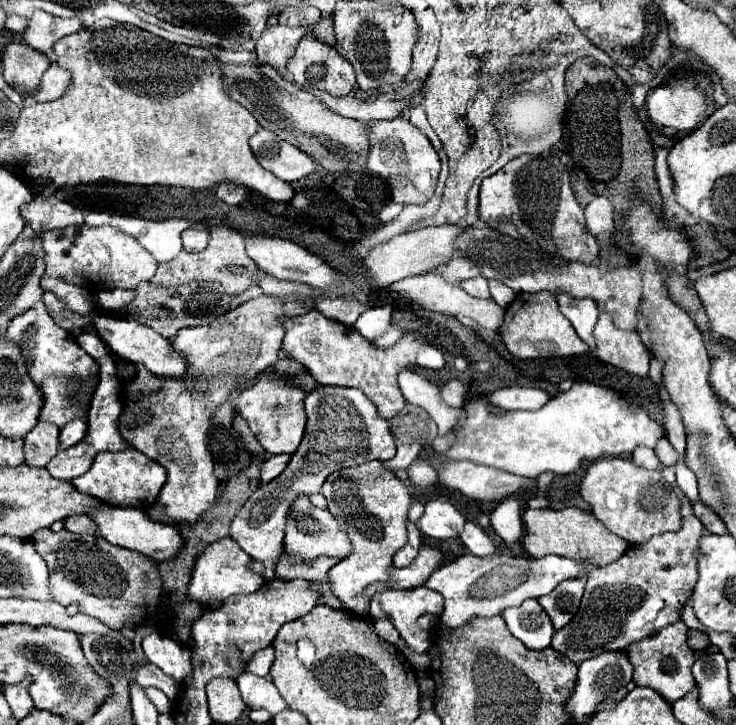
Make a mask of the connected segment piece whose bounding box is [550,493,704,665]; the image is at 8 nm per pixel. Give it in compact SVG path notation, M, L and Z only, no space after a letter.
M682 493L680 497L682 497L682 509L686 509L686 517L678 533L660 533L642 545L630 545L622 559L602 569L592 569L588 573L582 605L574 615L574 619L566 627L554 633L550 645L554 651L558 651L562 657L578 665L584 659L602 655L602 651L624 651L630 643L656 635L658 631L662 631L662 627L680 621L682 609L694 591L694 581L698 581L698 541L704 535L704 527L694 517L690 501Z

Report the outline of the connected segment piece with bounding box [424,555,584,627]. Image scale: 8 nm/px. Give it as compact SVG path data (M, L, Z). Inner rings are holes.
M462 555L456 561L436 569L424 587L438 591L444 597L442 623L448 627L462 627L474 615L494 617L506 607L518 607L526 599L538 599L550 593L560 581L574 579L584 573L584 565L566 557L546 555L542 559L532 557L512 557L512 555L492 555L474 557Z

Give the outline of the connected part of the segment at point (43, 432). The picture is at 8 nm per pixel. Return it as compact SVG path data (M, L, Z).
M38 423L24 439L24 455L28 467L46 467L58 453L58 427L52 423Z

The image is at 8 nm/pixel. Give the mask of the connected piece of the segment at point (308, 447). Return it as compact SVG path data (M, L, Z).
M320 387L306 395L304 399L306 411L306 431L298 451L290 455L290 463L286 471L272 479L270 483L258 487L244 507L236 513L230 525L230 537L252 555L266 565L266 579L274 579L274 565L284 545L284 527L286 515L290 513L290 503L298 495L318 493L332 471L354 467L368 463L372 459L388 461L396 453L396 443L390 433L388 421L378 417L376 405L360 391L346 387Z

